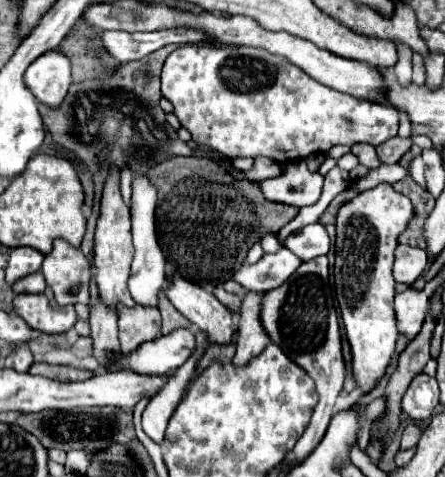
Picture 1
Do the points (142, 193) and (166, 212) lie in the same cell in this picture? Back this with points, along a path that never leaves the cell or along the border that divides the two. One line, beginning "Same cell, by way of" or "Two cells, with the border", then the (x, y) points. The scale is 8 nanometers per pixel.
Two cells, with the border (146, 176), (148, 182), (151, 182), (152, 186), (155, 186), (157, 190), (155, 209), (156, 234), (159, 247), (166, 259), (167, 273)

